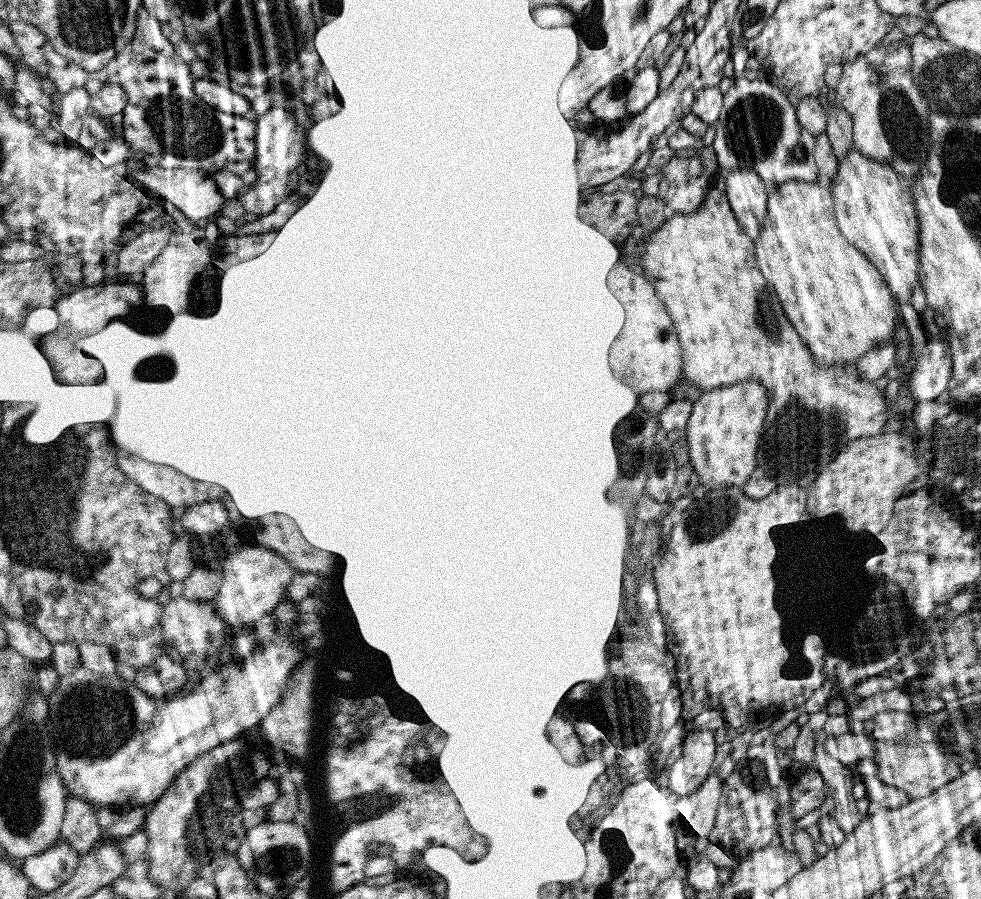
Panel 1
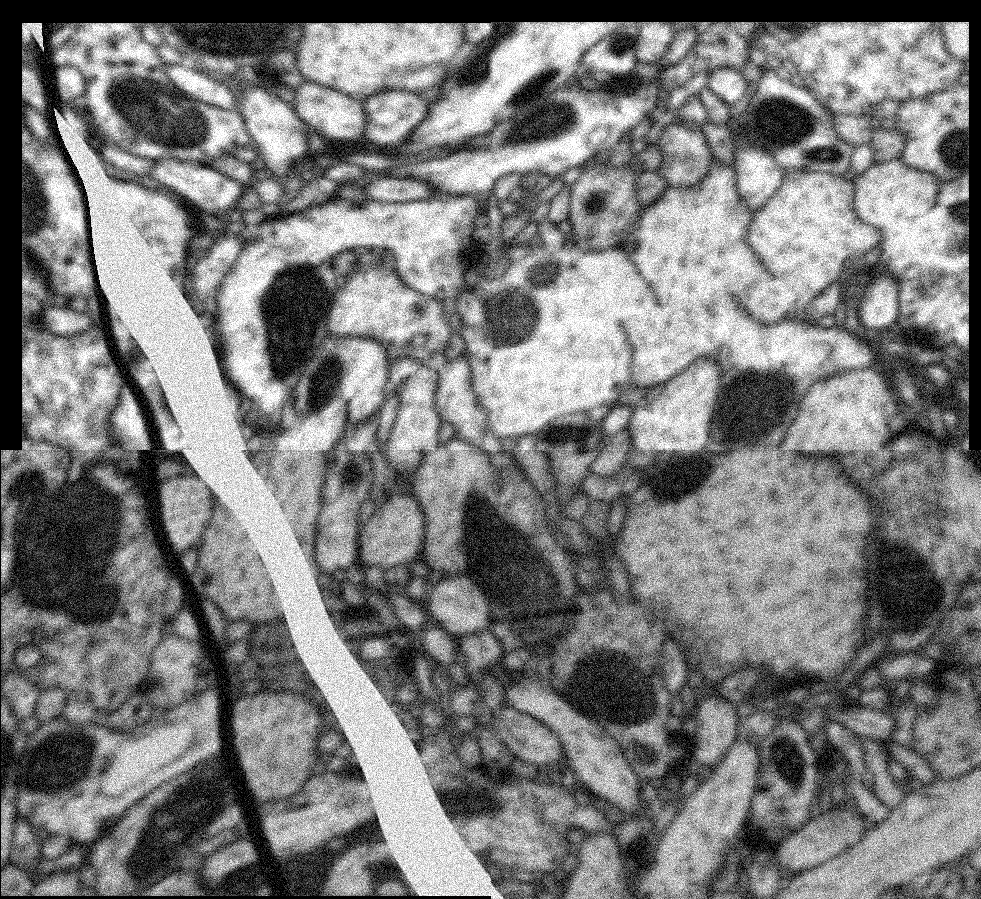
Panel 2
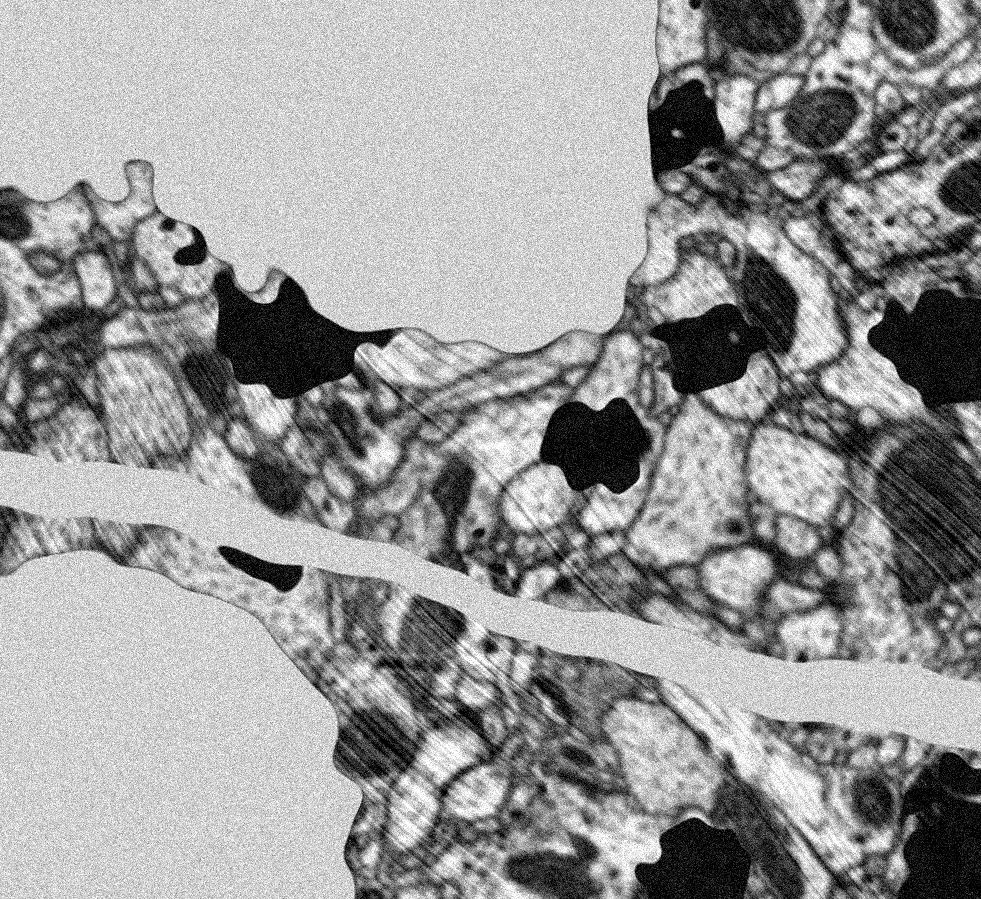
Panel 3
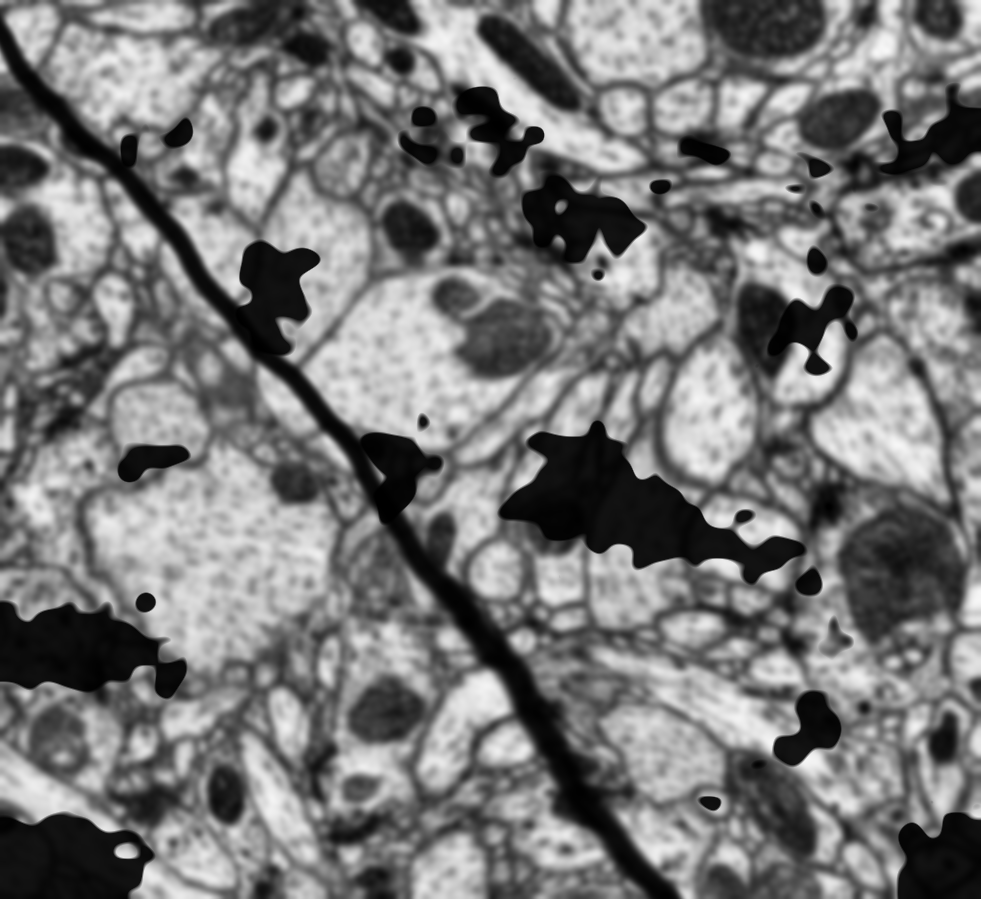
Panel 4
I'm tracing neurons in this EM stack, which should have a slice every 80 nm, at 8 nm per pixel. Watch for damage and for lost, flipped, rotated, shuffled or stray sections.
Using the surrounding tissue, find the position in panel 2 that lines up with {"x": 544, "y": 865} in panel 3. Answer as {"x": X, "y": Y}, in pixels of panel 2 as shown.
{"x": 492, "y": 801}

